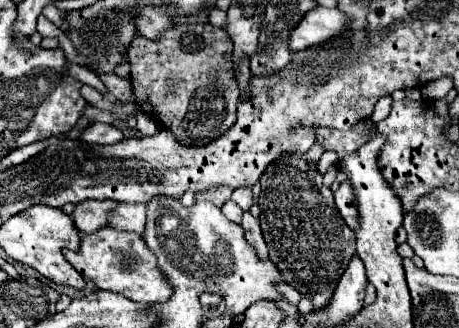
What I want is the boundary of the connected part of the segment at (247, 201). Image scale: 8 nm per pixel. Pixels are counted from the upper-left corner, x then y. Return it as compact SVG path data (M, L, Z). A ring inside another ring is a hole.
M236 188L232 192L232 200L242 208L242 210L250 210L252 206L252 190L250 188Z

